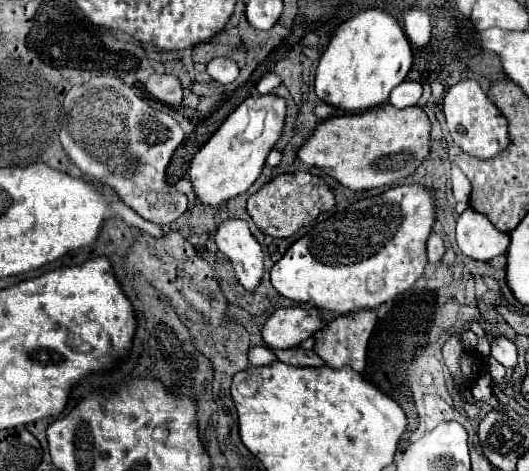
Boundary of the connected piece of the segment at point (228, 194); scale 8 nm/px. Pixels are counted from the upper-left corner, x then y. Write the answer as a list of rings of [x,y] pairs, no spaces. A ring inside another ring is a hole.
[[[254,94],[247,98],[231,116],[227,116],[227,120],[219,126],[219,130],[207,140],[207,144],[191,160],[191,182],[199,200],[209,206],[219,206],[235,198],[237,194],[247,192],[247,188],[261,176],[269,152],[283,134],[285,116],[287,116],[287,102],[275,94]],[[253,108],[265,112],[263,128],[259,136],[255,136],[253,140],[245,140],[241,134],[247,130],[247,112]]]

